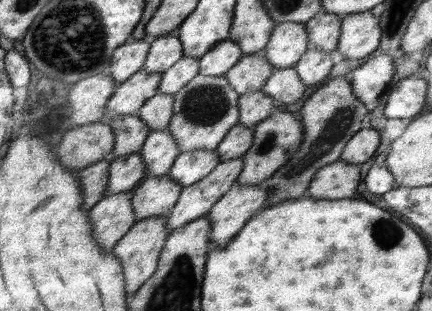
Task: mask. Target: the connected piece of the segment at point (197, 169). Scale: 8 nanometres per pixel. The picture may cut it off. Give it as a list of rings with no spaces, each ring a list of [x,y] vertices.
[[[216,150],[186,151],[176,157],[169,175],[181,187],[190,186],[207,177],[219,165],[219,162],[220,159]]]

